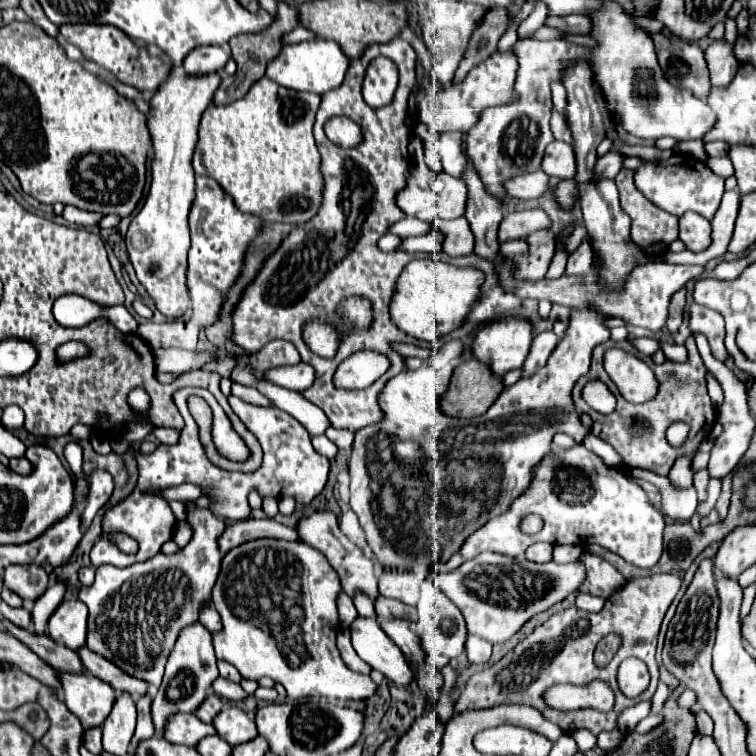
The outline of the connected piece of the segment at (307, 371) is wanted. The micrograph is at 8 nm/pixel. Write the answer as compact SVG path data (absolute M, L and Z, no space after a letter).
M301 362L301 364L295 364L295 366L281 366L281 368L273 368L273 370L267 370L263 372L263 378L267 382L273 382L273 384L279 384L283 388L289 388L289 390L307 390L313 386L315 382L315 370Z

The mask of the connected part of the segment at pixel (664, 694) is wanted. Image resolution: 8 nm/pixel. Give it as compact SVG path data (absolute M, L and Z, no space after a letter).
M659 682L659 688L653 694L653 698L651 698L651 712L659 712L667 698L669 698L669 690L667 690L667 686L663 682Z

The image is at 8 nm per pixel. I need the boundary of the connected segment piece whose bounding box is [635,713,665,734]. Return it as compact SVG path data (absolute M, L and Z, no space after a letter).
M650 714L645 719L641 720L639 724L637 724L637 728L635 728L635 732L639 732L639 734L647 734L649 730L653 730L653 728L657 728L657 726L661 726L661 722L663 722L665 718L662 715Z

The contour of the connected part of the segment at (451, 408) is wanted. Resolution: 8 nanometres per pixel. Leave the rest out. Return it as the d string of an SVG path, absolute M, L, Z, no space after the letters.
M467 360L455 368L449 380L449 386L441 398L441 408L447 416L453 416L453 418L481 416L483 412L487 412L487 408L497 400L499 392L503 390L503 384L499 382L501 380L497 376L491 376L491 370L485 364L479 364L477 360Z

